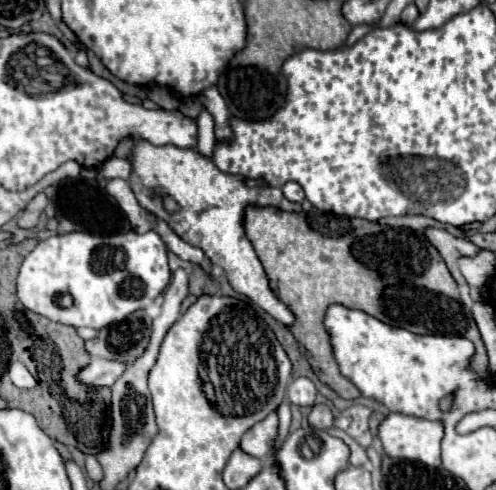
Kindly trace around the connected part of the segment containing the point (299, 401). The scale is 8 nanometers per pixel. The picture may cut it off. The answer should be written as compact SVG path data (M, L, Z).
M294 378L288 386L288 400L300 408L314 406L316 394L316 386L308 378Z

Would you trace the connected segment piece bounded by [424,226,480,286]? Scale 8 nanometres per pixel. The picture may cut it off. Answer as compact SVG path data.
M428 226L424 228L424 236L428 236L428 240L432 240L432 246L436 246L436 250L440 252L440 256L444 258L452 278L462 286L466 284L464 276L458 270L458 258L460 256L476 256L478 254L478 246L472 244L466 238L458 238L452 236L450 232L446 232L444 228L436 228L436 226Z

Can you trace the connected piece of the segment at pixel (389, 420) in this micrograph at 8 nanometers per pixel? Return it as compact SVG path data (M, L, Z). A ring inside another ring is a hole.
M388 414L380 424L380 444L386 456L440 466L442 424L424 418Z

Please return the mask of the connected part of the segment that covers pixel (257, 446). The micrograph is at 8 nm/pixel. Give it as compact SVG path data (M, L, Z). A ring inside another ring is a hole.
M272 412L242 436L240 450L248 452L248 456L256 456L258 460L266 460L272 454L276 438L278 438L278 416L276 412Z

